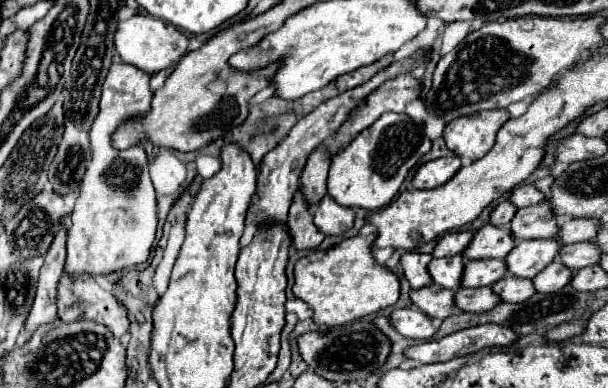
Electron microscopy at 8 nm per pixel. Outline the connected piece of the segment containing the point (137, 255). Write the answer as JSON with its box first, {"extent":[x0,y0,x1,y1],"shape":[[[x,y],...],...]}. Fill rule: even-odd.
{"extent":[65,63,157,277],"shape":[[[113,63],[103,83],[103,95],[95,123],[91,125],[91,161],[81,181],[81,195],[73,209],[73,225],[67,233],[65,271],[73,277],[99,275],[145,263],[155,241],[157,199],[141,143],[125,151],[113,149],[113,131],[149,111],[149,75],[127,63]]]}

